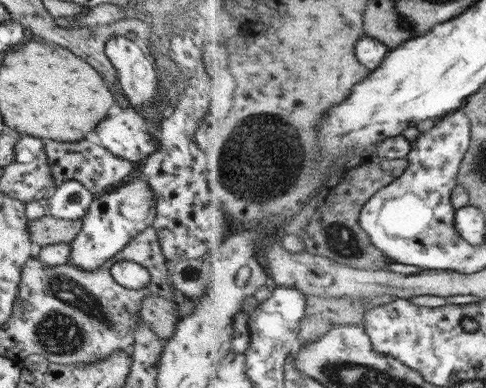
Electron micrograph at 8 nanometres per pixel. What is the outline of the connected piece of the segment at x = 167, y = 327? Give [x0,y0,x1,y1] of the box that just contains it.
[138,294,181,341]

